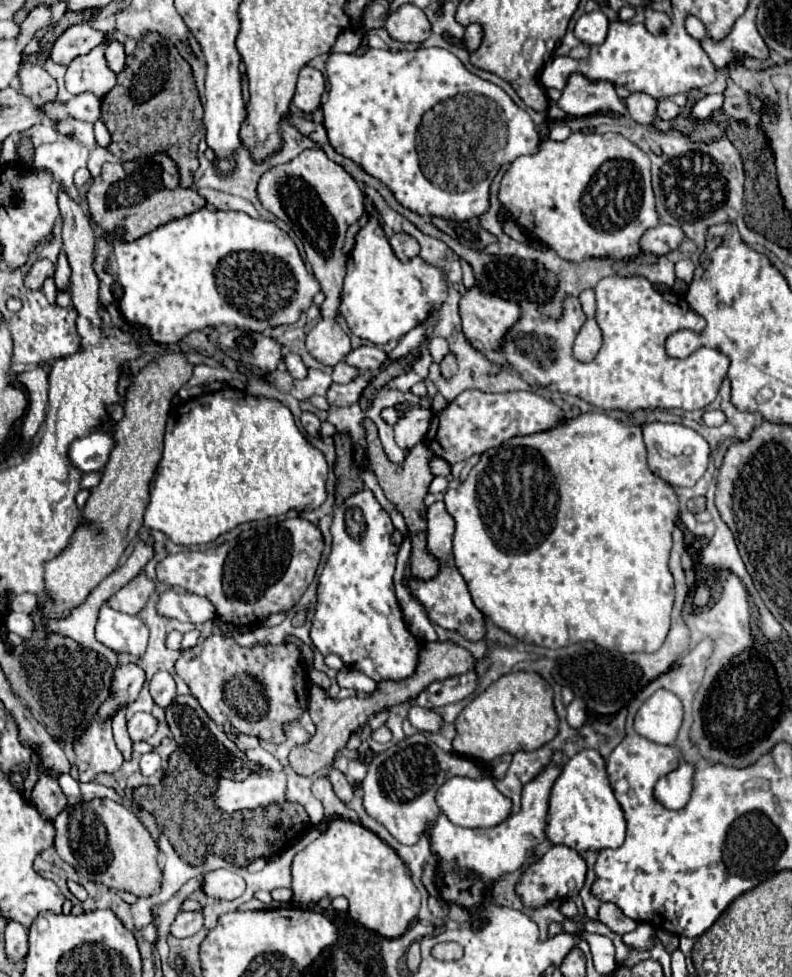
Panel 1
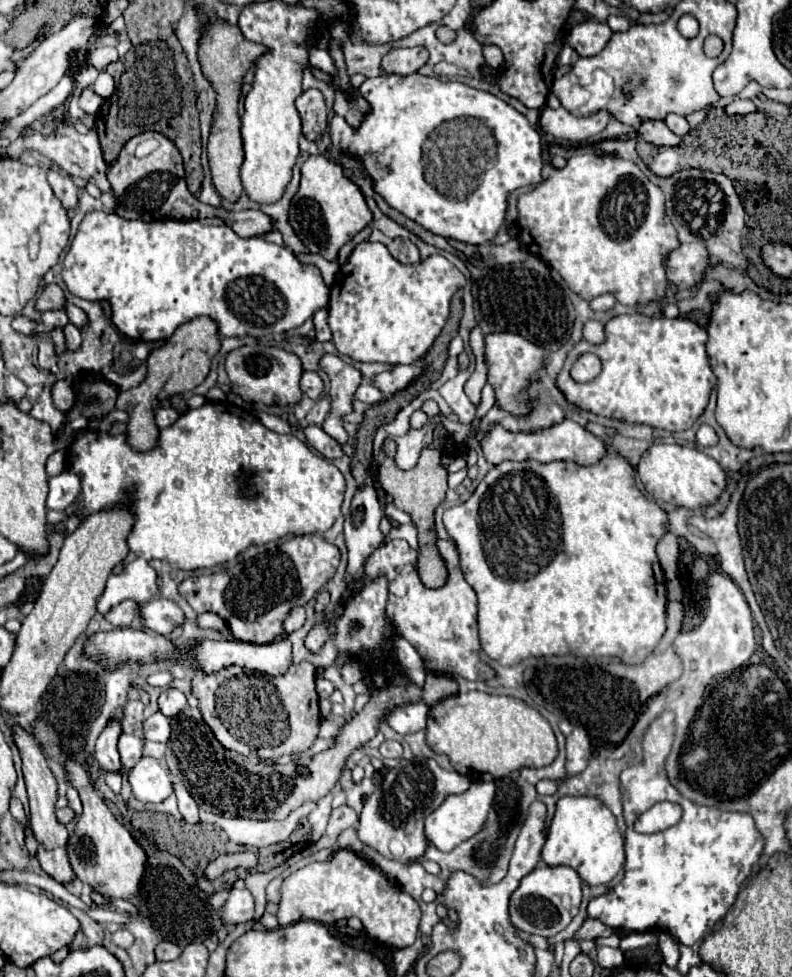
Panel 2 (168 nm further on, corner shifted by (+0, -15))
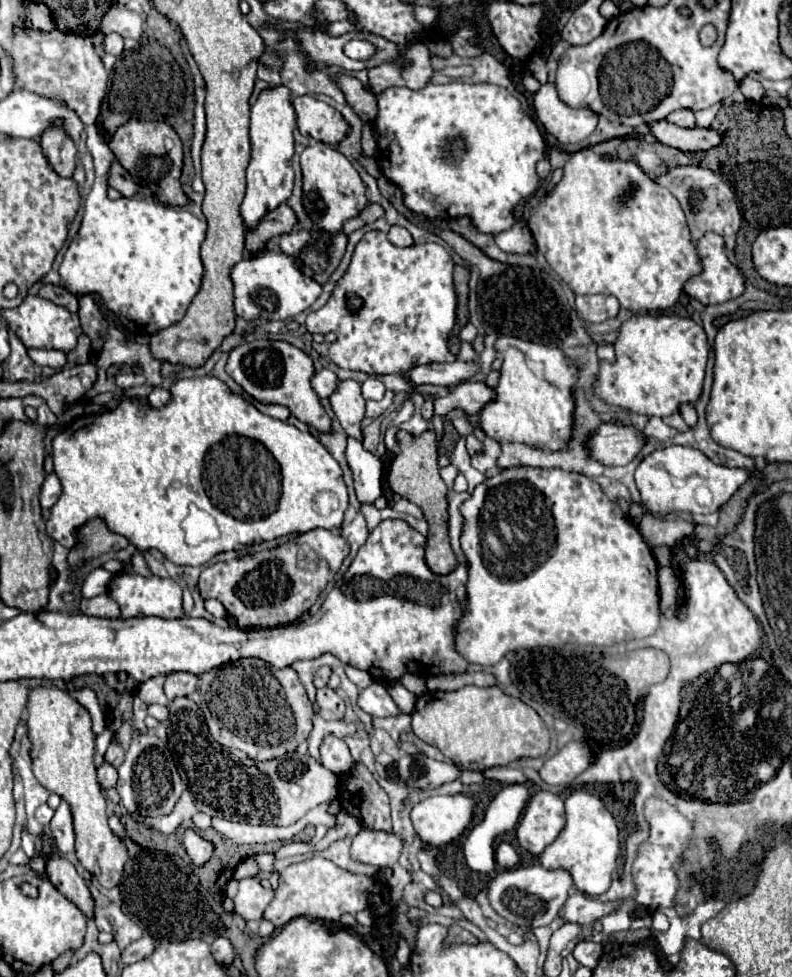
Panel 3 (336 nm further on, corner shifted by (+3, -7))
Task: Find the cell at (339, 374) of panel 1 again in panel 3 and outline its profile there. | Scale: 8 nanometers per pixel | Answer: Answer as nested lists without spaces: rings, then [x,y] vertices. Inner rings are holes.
[[[369,376],[365,382],[363,382],[363,398],[365,400],[381,400],[383,394],[385,394],[385,386],[381,384],[379,378],[375,376]]]

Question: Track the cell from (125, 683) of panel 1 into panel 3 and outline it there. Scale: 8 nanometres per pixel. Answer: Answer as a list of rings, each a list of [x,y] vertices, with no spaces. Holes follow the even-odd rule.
[[[103,762],[103,766],[97,770],[97,780],[99,780],[101,790],[115,788],[115,784],[117,784],[117,770],[111,764]]]

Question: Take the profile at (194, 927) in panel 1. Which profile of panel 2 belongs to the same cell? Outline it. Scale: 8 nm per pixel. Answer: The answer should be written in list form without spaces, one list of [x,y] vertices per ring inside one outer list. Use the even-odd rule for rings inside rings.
[[[168,940],[160,942],[158,948],[156,948],[156,958],[158,960],[176,960],[180,954],[182,954],[182,948],[174,942],[168,942]]]

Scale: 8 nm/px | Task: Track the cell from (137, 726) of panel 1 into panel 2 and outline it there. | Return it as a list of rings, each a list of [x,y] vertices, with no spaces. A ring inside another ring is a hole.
[[[122,734],[118,740],[118,752],[122,758],[122,764],[132,770],[134,764],[144,756],[144,740],[134,734]]]

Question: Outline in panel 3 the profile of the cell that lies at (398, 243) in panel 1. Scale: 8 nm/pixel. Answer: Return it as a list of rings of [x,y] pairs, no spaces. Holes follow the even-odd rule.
[[[391,226],[387,238],[389,238],[389,242],[395,244],[395,246],[411,246],[411,244],[413,244],[411,234],[409,234],[403,226]]]

